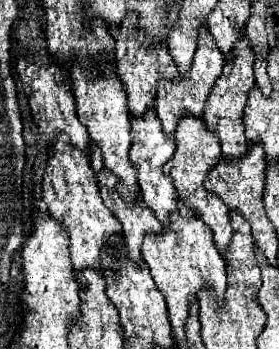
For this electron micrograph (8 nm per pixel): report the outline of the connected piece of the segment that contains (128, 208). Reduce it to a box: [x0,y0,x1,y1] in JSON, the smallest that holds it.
[98,169,162,263]

